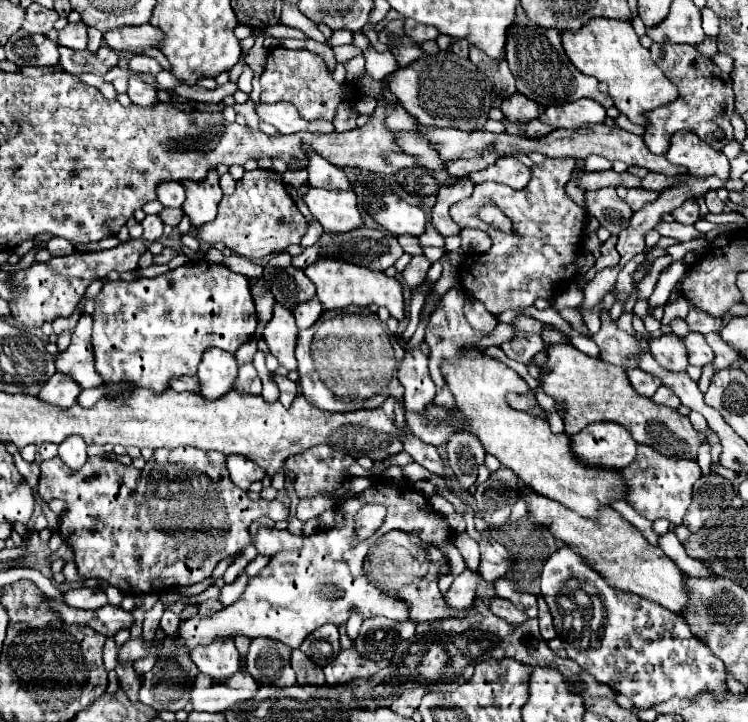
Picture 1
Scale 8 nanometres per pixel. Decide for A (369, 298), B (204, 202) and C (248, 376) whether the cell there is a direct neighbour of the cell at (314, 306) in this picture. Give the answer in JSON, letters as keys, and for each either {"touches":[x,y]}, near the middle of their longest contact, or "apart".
{"A":{"touches":[321,303]},"B":"apart","C":"apart"}

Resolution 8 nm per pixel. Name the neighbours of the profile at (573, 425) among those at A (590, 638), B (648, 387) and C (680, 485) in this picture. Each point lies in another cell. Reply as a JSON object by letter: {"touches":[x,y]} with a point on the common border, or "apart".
{"A":"apart","B":{"touches":[635,388]},"C":{"touches":[665,454]}}

